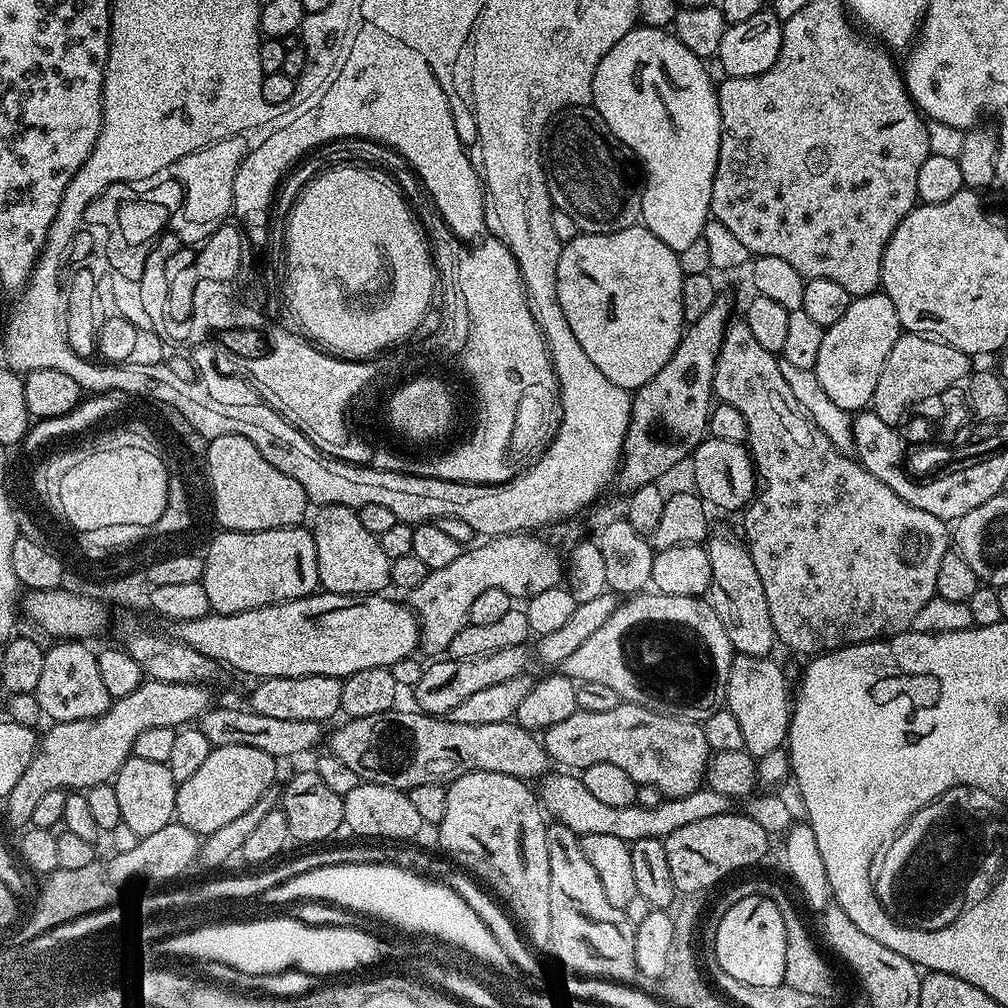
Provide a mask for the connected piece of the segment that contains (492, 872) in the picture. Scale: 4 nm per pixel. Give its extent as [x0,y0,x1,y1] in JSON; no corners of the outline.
[438,774,550,950]

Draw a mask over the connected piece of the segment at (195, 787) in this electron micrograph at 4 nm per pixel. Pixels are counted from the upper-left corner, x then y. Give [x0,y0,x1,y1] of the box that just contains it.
[175,746,276,838]

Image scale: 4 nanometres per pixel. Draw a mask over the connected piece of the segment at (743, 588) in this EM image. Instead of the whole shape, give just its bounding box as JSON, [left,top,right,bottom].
[706,531,778,656]

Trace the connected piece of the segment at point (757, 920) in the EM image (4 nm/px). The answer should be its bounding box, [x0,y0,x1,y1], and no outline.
[712,896,786,986]

